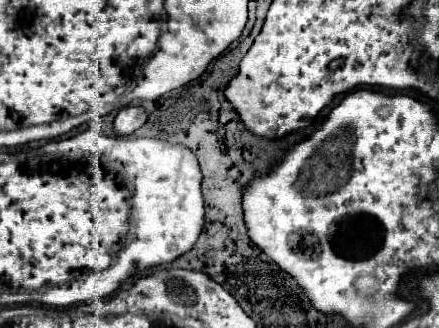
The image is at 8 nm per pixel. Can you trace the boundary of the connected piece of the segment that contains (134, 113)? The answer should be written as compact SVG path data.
M124 107L114 119L114 133L118 137L128 137L138 127L142 127L144 121L146 121L146 113L142 107Z

